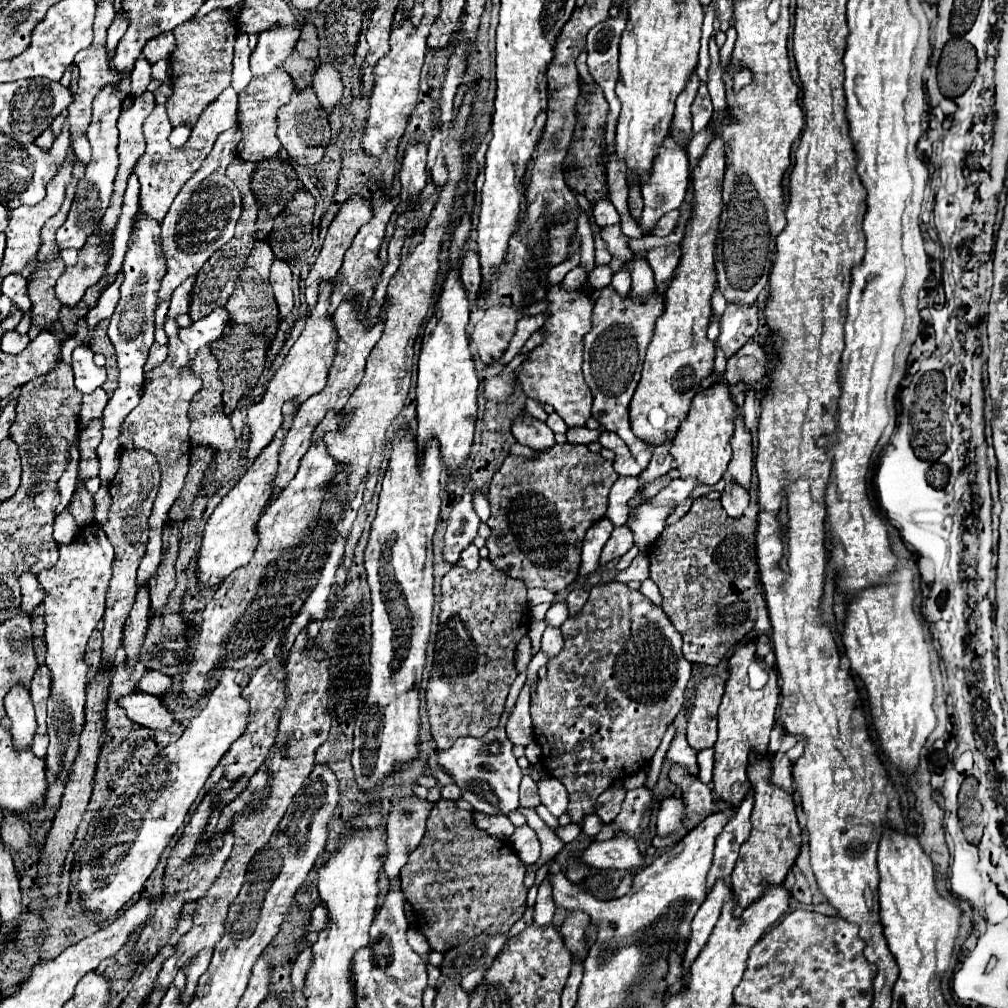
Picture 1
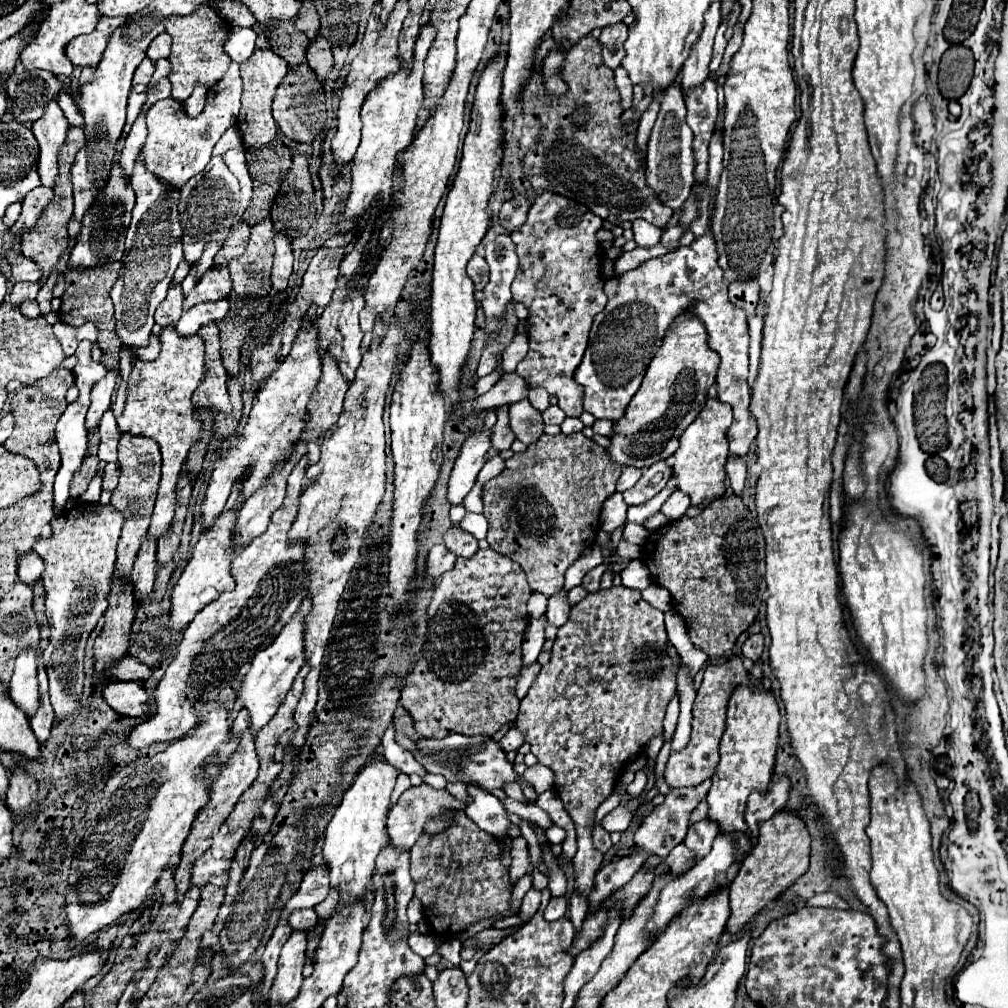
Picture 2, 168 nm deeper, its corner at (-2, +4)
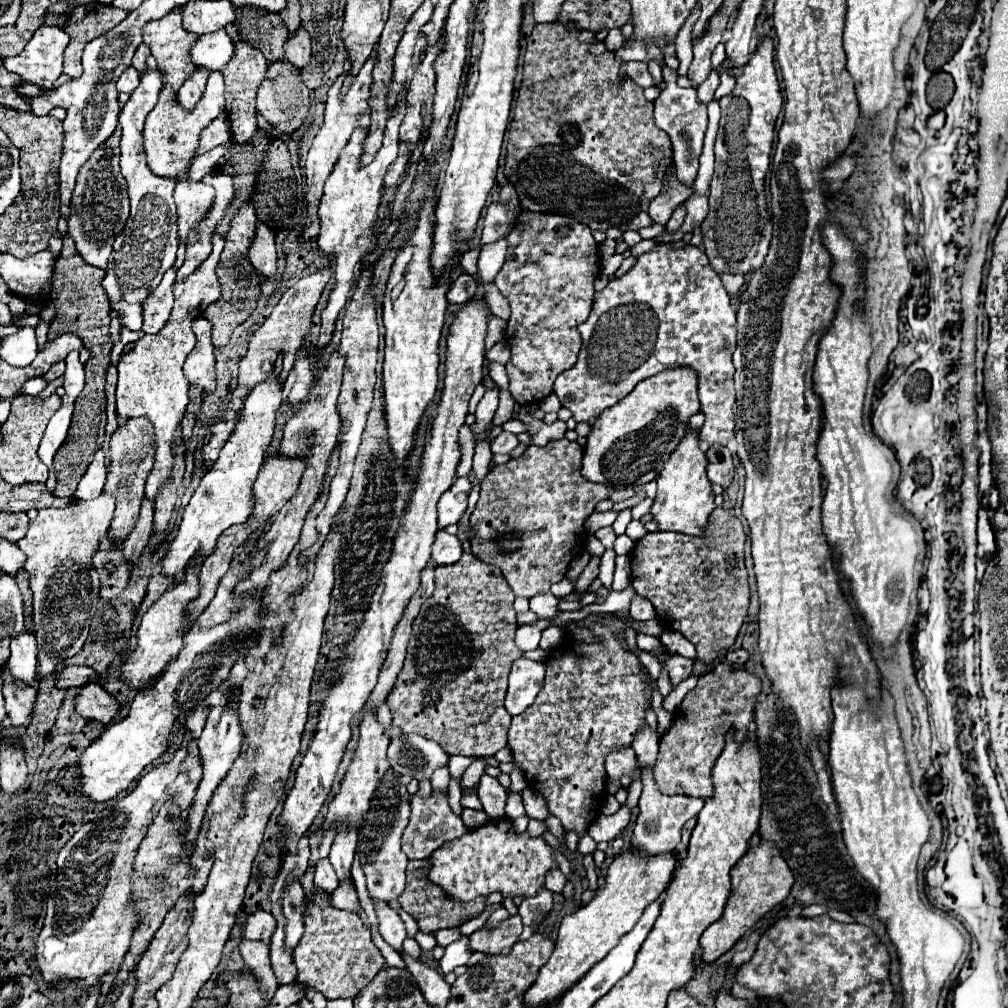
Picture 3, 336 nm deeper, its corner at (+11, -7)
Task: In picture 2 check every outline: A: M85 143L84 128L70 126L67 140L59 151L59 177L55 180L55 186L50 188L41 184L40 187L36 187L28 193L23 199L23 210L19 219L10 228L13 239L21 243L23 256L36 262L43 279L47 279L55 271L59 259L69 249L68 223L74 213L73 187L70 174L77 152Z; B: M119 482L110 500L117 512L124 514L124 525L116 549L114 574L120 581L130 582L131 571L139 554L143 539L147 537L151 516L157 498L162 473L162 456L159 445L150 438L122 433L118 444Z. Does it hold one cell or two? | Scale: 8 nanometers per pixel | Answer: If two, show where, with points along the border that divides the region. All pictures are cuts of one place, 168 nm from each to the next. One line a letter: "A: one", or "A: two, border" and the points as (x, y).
A: two, border (52, 188), (52, 200), (44, 208), (35, 224), (20, 240)
B: one

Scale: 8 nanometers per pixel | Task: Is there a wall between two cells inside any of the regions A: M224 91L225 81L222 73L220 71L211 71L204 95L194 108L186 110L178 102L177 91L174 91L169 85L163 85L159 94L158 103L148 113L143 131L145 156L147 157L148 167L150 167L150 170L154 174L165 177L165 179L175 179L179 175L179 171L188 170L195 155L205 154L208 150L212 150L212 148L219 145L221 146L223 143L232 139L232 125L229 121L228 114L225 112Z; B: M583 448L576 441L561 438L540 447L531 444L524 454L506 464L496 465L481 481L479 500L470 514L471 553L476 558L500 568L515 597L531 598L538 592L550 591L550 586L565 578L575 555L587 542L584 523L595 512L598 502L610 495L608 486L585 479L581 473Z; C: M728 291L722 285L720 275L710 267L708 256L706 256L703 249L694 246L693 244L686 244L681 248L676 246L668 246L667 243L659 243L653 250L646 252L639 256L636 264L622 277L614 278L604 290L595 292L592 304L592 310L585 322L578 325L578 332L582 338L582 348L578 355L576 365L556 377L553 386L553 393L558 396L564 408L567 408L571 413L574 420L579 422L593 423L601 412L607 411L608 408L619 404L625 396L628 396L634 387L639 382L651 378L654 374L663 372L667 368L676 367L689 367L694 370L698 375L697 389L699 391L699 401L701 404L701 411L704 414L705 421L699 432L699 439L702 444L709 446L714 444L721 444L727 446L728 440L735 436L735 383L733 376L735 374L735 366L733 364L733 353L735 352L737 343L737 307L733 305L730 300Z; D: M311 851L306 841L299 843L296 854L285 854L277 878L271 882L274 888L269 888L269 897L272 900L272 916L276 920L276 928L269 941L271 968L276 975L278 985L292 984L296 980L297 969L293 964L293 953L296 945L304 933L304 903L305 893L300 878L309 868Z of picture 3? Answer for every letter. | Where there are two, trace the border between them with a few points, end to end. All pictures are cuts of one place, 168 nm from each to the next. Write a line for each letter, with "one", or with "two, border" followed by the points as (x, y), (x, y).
A: two, border (224, 112), (222, 111), (200, 133), (198, 146), (195, 149), (196, 154)
B: one
C: one
D: one

